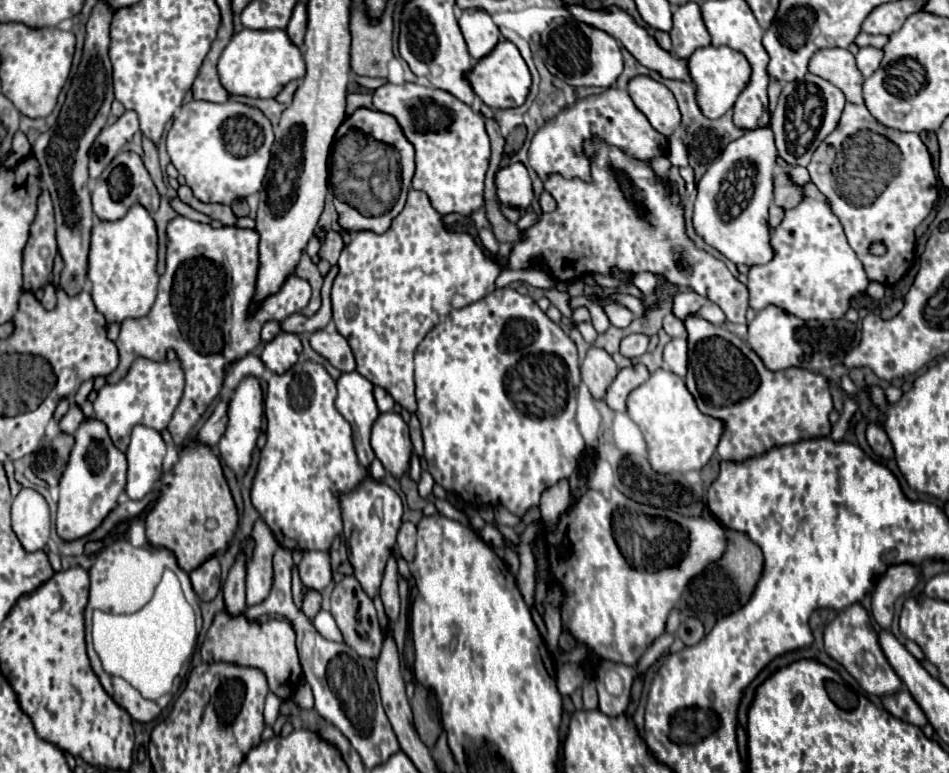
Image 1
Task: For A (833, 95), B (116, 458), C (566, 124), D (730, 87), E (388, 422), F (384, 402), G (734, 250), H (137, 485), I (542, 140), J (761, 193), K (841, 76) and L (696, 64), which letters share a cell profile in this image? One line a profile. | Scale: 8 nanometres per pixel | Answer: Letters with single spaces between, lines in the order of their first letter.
A
B
C I
D L
E
F
G J
H
K

